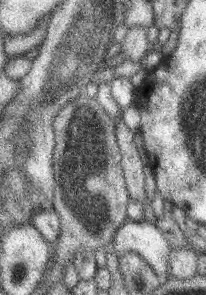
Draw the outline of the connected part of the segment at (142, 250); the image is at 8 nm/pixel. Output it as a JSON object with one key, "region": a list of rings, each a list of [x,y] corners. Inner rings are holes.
{"region":[[[125,220],[114,232],[111,245],[117,260],[121,255],[133,252],[145,260],[159,279],[168,278],[166,267],[172,248],[169,247],[157,224],[148,223],[146,220]]]}

